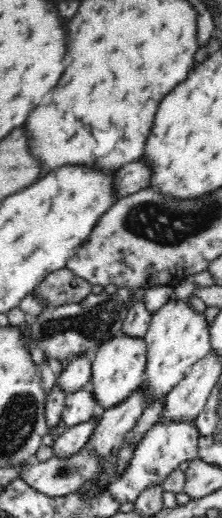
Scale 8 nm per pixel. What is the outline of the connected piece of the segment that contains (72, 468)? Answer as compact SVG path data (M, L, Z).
M86 444L80 448L78 454L72 454L70 458L58 458L54 454L44 462L36 461L32 462L32 464L24 465L21 468L19 477L34 490L43 492L46 496L54 498L83 490L102 471L101 458L97 456L95 450L91 450Z

